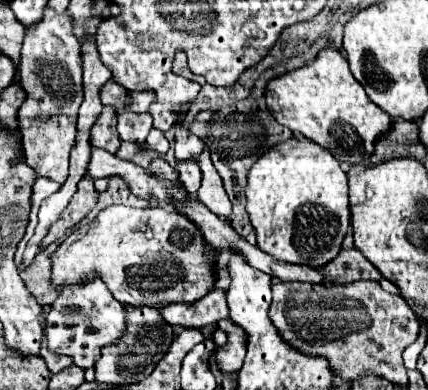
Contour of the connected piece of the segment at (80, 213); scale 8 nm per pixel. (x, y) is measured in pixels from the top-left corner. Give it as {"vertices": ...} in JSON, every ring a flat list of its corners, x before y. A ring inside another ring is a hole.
{"vertices":[[81,180,77,184,77,192,73,194,71,202,67,204,67,208,63,210,59,220,49,228,49,232,43,238,39,248,47,248,51,242,63,238,75,224,79,224,93,210,95,204,97,204,97,192,93,186,93,180]]}

